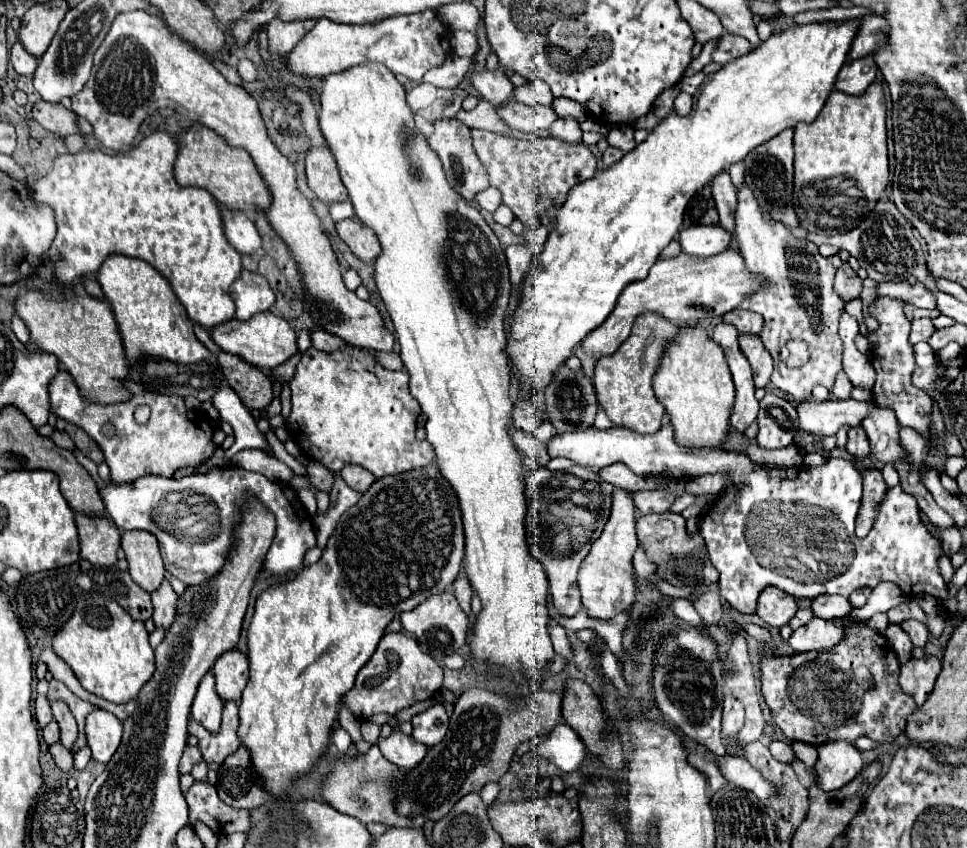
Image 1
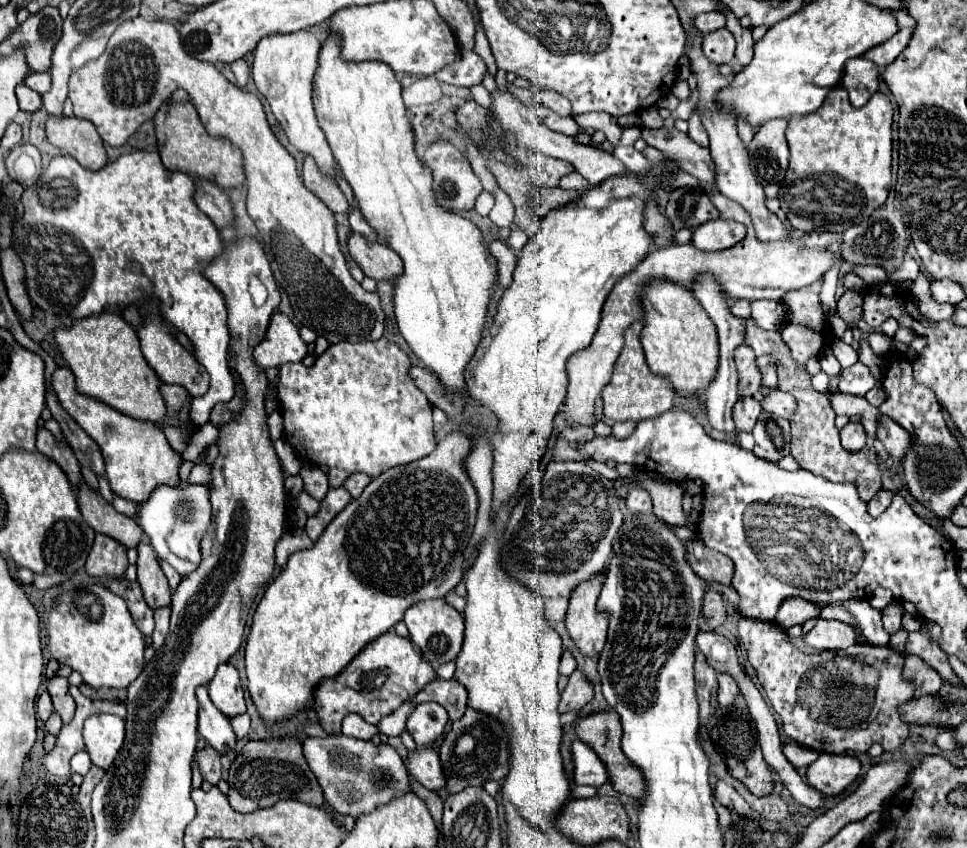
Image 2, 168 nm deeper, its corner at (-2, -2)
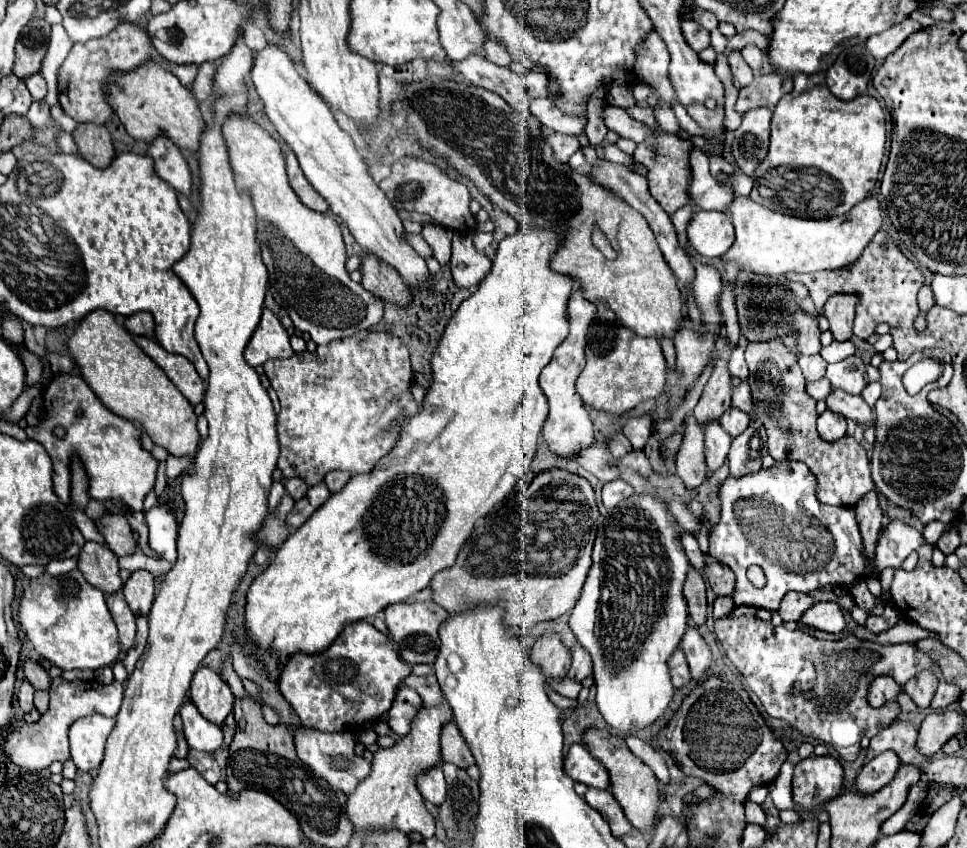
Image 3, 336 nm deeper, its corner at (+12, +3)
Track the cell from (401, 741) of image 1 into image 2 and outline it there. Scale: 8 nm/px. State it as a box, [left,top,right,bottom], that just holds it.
[406,747,444,791]

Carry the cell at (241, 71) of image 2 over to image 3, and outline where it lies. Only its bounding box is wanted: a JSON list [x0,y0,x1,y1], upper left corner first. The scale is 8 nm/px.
[192,62,216,102]

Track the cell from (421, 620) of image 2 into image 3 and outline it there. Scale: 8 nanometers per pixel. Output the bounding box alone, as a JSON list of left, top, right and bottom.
[384,600,448,666]

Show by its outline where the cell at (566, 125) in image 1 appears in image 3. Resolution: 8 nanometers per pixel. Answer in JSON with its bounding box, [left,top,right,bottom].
[524,72,548,98]

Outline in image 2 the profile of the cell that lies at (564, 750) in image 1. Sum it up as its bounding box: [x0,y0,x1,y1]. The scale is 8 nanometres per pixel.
[574,741,608,787]

